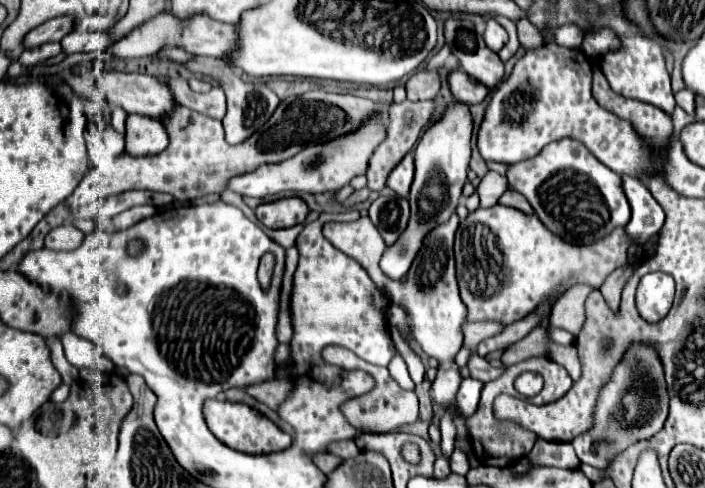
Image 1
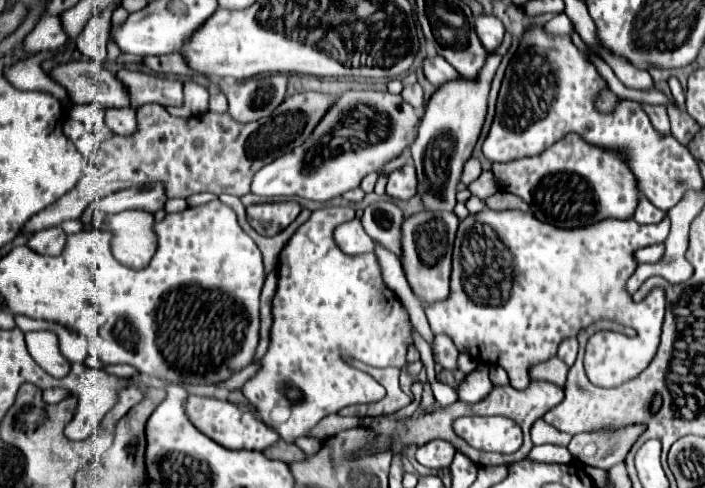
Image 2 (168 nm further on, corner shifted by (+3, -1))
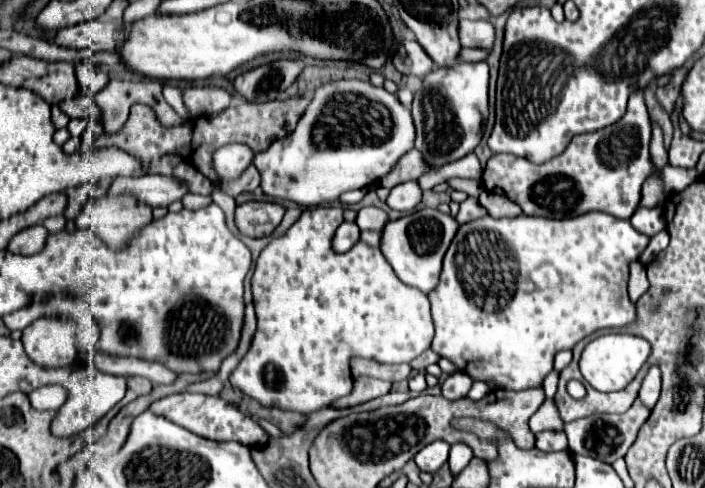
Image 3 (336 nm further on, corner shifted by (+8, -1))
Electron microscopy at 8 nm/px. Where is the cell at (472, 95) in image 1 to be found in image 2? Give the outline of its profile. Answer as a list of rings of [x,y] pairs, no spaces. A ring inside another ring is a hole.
[[[441,56],[425,58],[425,60],[423,60],[423,74],[425,74],[425,78],[427,78],[433,86],[437,86],[437,88],[439,88],[441,84],[449,82],[449,80],[457,80],[457,78],[459,78],[457,70],[455,70],[445,58],[441,58]]]

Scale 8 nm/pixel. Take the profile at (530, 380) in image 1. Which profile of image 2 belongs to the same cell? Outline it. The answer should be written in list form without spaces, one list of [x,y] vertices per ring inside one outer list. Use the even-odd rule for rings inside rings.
[[[483,210],[479,214],[469,214],[461,220],[455,248],[453,248],[453,272],[451,272],[451,292],[447,302],[435,302],[427,306],[427,320],[431,332],[447,334],[461,354],[471,356],[477,364],[487,362],[485,366],[501,366],[509,374],[511,386],[517,390],[527,388],[531,382],[529,370],[535,364],[547,362],[557,354],[557,346],[565,338],[573,338],[579,330],[595,324],[597,320],[615,320],[617,324],[631,326],[637,330],[637,360],[585,360],[585,372],[595,386],[615,388],[623,382],[633,380],[637,374],[649,366],[653,356],[657,354],[665,312],[665,294],[663,290],[653,290],[649,298],[641,304],[635,304],[631,294],[627,292],[627,278],[637,268],[637,260],[633,258],[635,250],[661,244],[669,236],[669,216],[665,216],[659,224],[641,226],[629,220],[601,220],[593,226],[581,226],[573,230],[557,228],[553,224],[545,224],[537,220],[531,212],[521,210]],[[485,228],[493,230],[493,234],[485,236]],[[481,276],[481,280],[479,280]],[[469,280],[481,282],[481,290],[495,290],[495,306],[479,306],[465,292],[465,284]],[[645,354],[645,356],[643,356]]]

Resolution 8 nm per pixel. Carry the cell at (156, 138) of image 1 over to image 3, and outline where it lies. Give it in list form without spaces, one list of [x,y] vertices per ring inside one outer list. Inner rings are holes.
[[[82,94],[82,98],[72,98],[72,102],[62,102],[60,108],[70,118],[84,118],[84,120],[102,122],[102,110],[94,102],[94,98],[88,96],[88,94]]]

